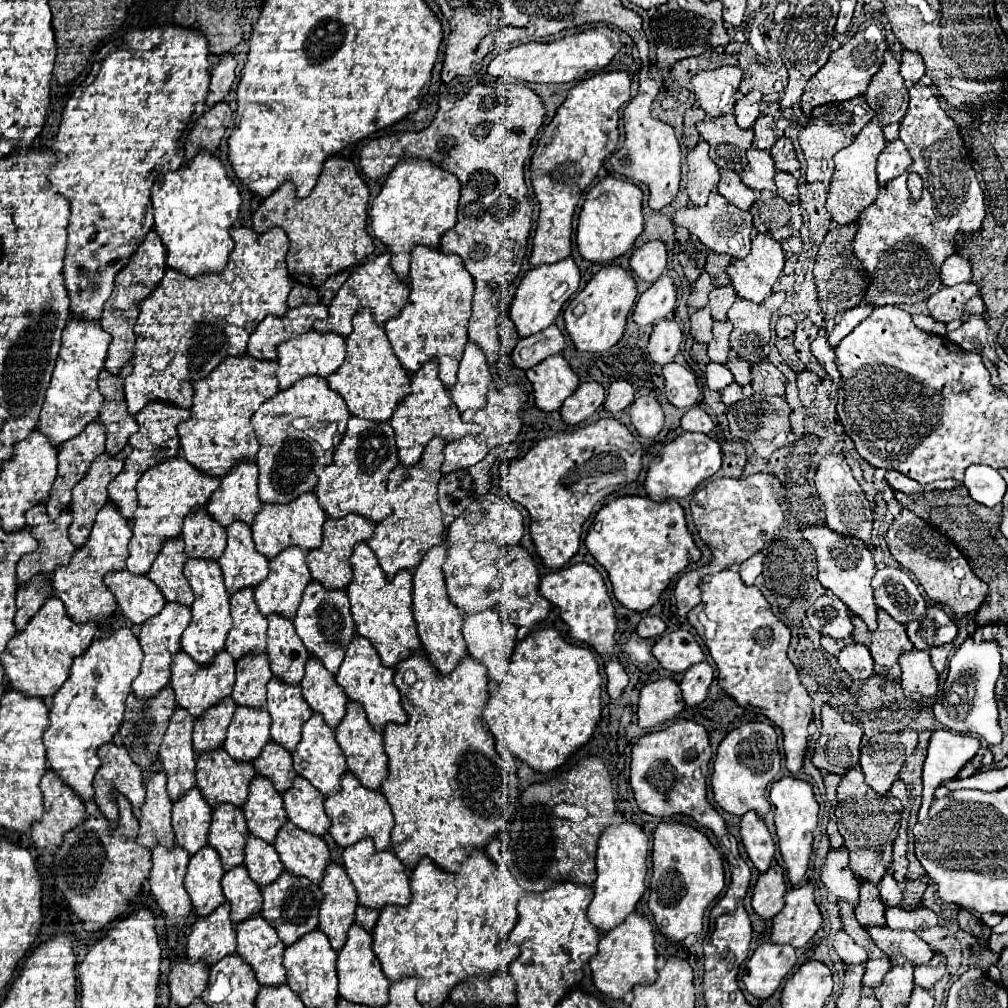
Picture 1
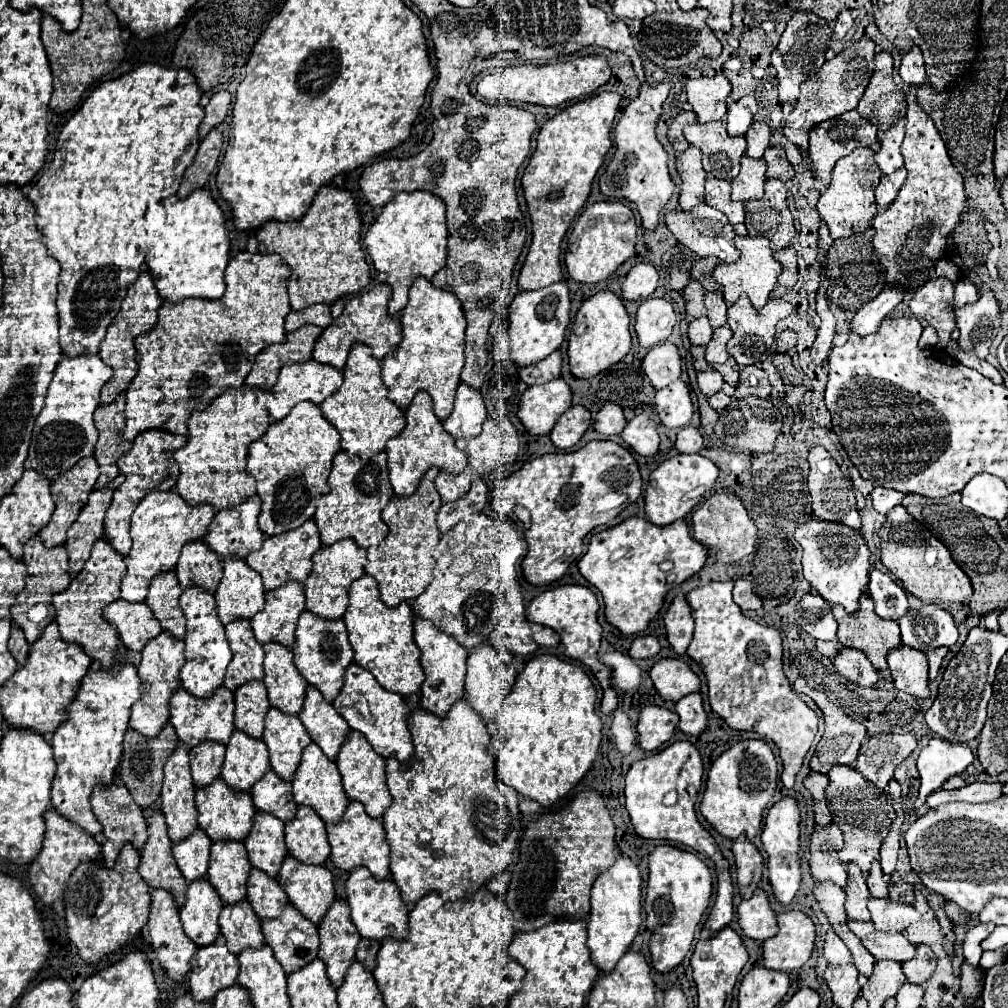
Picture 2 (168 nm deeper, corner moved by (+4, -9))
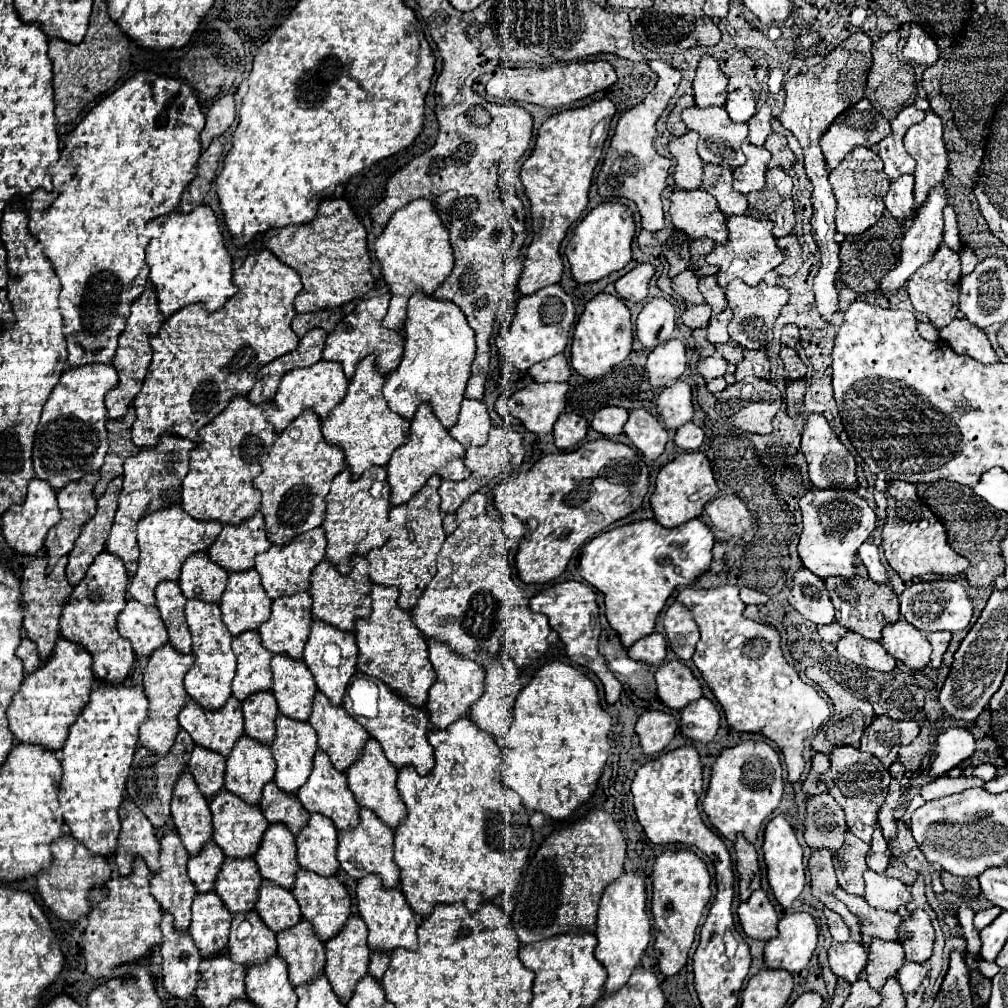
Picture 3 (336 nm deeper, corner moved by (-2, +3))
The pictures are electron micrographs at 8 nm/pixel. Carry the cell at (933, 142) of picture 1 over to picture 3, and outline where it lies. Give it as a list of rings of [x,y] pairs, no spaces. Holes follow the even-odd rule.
[[[931,110],[925,120],[915,124],[905,136],[905,148],[917,162],[915,168],[915,210],[927,192],[945,180],[947,174],[947,152],[943,144],[943,124]]]

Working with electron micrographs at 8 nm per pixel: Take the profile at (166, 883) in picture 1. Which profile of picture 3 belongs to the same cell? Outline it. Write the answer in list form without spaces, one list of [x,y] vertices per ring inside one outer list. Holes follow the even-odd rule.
[[[163,912],[161,932],[163,932],[163,944],[161,944],[163,986],[171,996],[189,1000],[195,994],[199,982],[201,954],[195,948],[189,934],[175,932],[169,912]]]

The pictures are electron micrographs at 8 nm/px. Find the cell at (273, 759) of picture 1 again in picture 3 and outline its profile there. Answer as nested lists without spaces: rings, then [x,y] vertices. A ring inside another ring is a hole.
[[[273,782],[263,788],[261,812],[271,824],[285,824],[295,836],[307,826],[309,812],[299,804],[297,796],[287,796]]]

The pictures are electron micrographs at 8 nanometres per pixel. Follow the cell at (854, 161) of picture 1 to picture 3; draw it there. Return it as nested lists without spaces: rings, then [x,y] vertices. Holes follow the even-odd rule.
[[[855,148],[845,156],[845,160],[829,174],[829,182],[833,186],[837,198],[835,226],[839,234],[857,236],[871,228],[883,216],[883,196],[889,190],[889,176],[883,172],[883,160],[869,148]]]

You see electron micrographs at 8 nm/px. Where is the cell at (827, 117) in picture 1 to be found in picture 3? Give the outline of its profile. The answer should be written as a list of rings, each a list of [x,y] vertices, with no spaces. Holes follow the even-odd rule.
[[[867,98],[859,100],[855,106],[851,106],[847,112],[843,112],[843,116],[839,116],[839,120],[835,120],[835,124],[831,124],[831,128],[823,134],[821,138],[821,150],[827,162],[827,168],[833,170],[839,166],[839,162],[857,146],[865,146],[871,148],[875,144],[879,144],[885,136],[891,134],[891,124],[887,118],[883,118]]]

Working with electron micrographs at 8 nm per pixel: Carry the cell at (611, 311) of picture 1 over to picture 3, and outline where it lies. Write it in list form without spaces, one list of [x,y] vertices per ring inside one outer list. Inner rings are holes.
[[[597,294],[587,302],[583,314],[577,320],[577,326],[574,326],[571,366],[589,380],[601,378],[631,354],[631,342],[633,342],[631,312],[625,306],[625,302],[611,294]]]

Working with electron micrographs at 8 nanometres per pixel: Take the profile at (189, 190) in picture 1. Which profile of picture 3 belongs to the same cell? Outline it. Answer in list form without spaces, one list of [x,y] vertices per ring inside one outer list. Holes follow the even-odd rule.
[[[199,206],[191,214],[171,212],[171,216],[151,220],[147,230],[153,232],[153,238],[147,244],[149,280],[155,286],[159,310],[165,320],[183,306],[197,302],[201,302],[207,312],[217,312],[237,294],[237,288],[231,282],[231,256],[223,246],[217,216],[209,206]]]

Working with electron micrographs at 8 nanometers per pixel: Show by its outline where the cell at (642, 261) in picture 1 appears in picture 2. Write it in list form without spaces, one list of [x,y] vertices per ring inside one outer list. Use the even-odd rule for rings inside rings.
[[[639,262],[625,276],[623,298],[641,302],[641,300],[649,298],[655,292],[657,284],[659,284],[659,274],[657,274],[655,266],[647,264],[647,262]]]

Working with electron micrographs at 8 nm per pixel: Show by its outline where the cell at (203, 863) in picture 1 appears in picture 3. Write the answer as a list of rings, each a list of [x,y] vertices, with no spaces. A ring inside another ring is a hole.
[[[207,892],[207,896],[195,896],[193,900],[193,916],[189,934],[195,940],[203,958],[217,956],[227,946],[231,914],[225,904],[217,898],[215,892]]]

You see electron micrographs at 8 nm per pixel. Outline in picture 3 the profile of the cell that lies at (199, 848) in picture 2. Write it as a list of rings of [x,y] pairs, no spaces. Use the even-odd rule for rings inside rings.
[[[209,842],[201,850],[201,854],[189,858],[189,864],[187,864],[189,880],[195,884],[199,894],[207,894],[207,892],[215,890],[215,880],[217,880],[217,874],[221,872],[223,860],[225,860],[225,856],[223,856],[221,848],[213,842]]]

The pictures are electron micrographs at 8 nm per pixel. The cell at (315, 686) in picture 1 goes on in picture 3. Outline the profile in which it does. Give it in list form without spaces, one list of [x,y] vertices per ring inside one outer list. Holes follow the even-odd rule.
[[[317,692],[315,694],[315,700],[313,700],[313,712],[311,712],[311,716],[309,716],[309,724],[315,728],[315,732],[317,732],[317,746],[319,746],[319,750],[323,750],[327,756],[329,756],[329,760],[331,760],[331,764],[339,770],[339,772],[347,772],[347,768],[351,766],[351,764],[355,764],[357,760],[359,760],[359,756],[363,754],[363,748],[365,748],[365,742],[369,740],[369,732],[355,720],[355,718],[351,718],[347,712],[345,712],[345,708],[337,708],[337,706],[331,706],[329,704],[329,700],[327,698],[323,698],[323,694],[321,692]]]

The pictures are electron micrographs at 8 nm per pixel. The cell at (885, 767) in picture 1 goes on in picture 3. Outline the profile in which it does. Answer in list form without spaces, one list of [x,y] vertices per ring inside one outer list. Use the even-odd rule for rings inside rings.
[[[875,716],[861,736],[859,750],[875,754],[883,762],[883,766],[889,768],[895,762],[899,748],[911,744],[917,734],[917,722],[899,722],[889,716]]]

